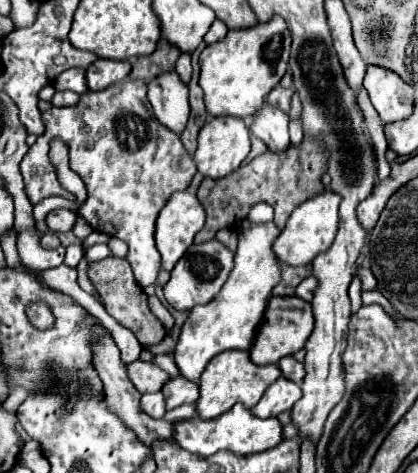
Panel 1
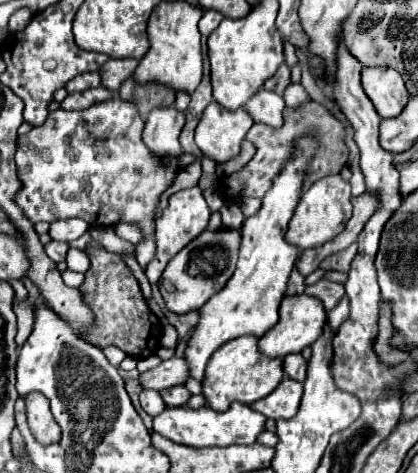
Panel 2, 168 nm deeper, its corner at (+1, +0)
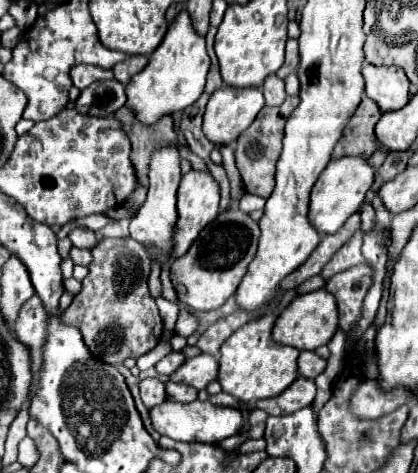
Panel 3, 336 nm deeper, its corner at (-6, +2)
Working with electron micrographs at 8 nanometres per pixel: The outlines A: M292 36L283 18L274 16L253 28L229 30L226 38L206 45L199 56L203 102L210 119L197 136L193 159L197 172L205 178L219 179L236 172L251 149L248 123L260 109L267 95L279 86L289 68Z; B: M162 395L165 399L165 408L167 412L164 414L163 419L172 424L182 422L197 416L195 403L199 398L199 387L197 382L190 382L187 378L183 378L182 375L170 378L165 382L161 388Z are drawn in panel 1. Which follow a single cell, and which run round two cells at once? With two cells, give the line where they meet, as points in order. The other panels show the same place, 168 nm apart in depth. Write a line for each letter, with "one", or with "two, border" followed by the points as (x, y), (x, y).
A: two, border (210, 117), (232, 116), (248, 122)
B: two, border (194, 404), (182, 404), (167, 411)

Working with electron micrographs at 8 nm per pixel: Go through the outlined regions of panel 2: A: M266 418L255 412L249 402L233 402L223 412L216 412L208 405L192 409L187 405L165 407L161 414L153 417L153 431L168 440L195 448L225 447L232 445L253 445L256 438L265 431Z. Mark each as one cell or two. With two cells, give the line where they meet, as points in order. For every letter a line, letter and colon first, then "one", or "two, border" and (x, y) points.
A: one

